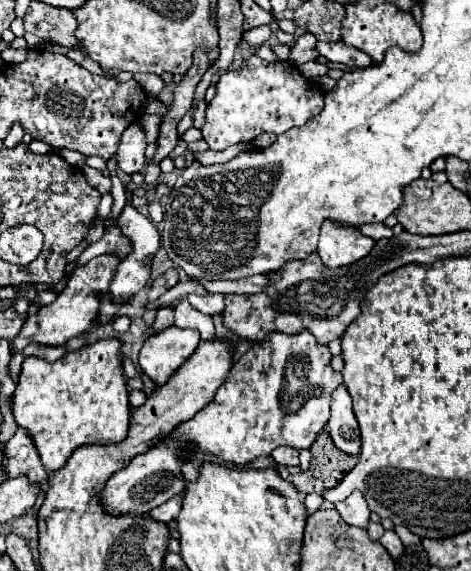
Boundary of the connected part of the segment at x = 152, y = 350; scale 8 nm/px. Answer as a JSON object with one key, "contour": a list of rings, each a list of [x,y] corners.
{"contour":[[[164,328],[152,334],[140,350],[140,370],[156,386],[164,386],[170,376],[192,356],[200,342],[200,334],[192,328]]]}

